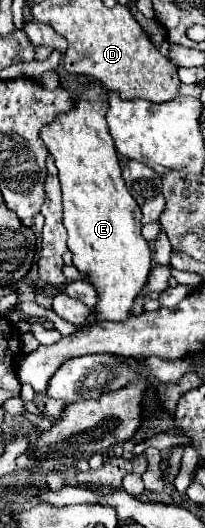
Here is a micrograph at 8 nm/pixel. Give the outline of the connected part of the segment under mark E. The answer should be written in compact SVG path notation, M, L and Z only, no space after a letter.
M88 86L88 90L76 96L70 112L56 116L56 120L42 126L40 138L46 144L48 152L52 154L54 164L60 172L64 226L68 230L68 248L74 256L74 266L90 278L90 284L98 292L98 306L94 310L98 314L98 320L118 322L130 316L130 308L148 280L148 274L152 268L152 250L140 232L142 212L136 200L132 198L132 194L128 192L120 174L118 154L114 150L114 142L112 142L104 117L107 101L108 97L102 86Z

